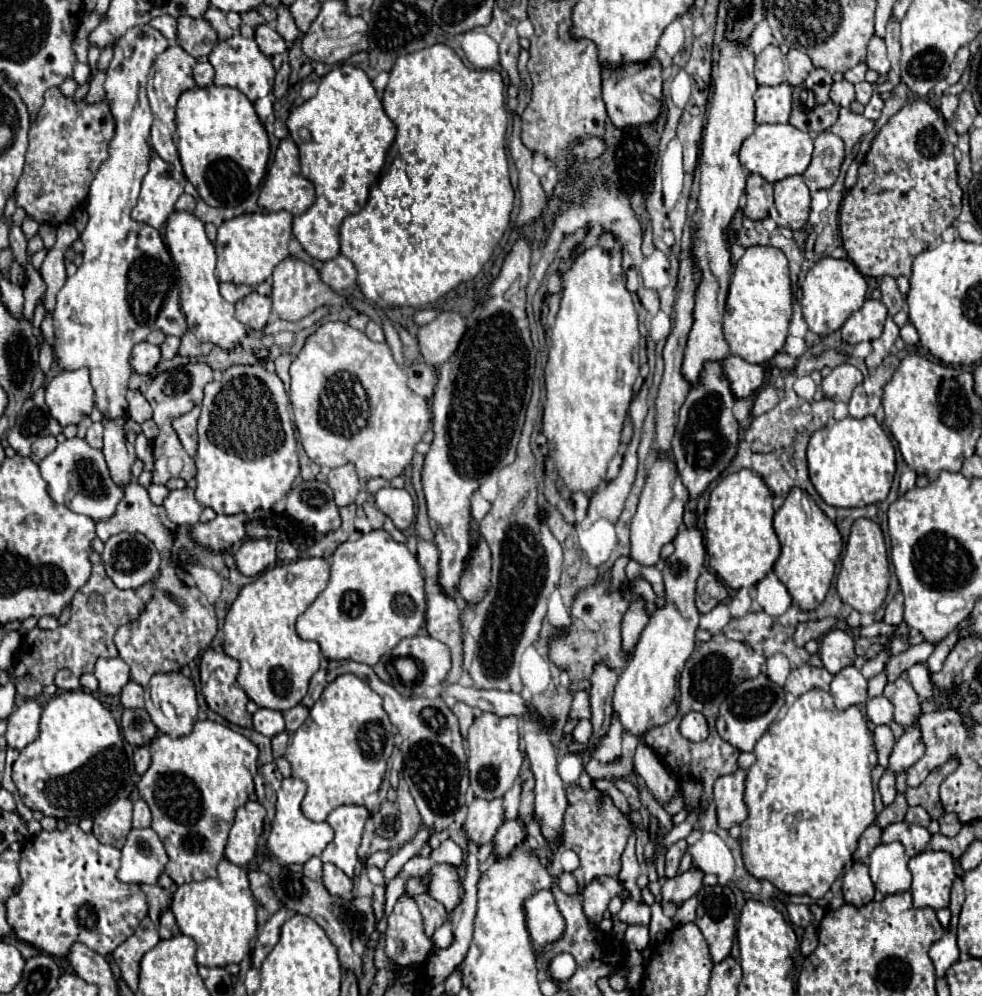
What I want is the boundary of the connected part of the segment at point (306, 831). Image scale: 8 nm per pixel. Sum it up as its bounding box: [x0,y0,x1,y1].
[267,777,335,865]

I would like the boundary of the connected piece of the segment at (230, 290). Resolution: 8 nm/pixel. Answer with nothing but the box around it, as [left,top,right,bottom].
[221,283,253,303]

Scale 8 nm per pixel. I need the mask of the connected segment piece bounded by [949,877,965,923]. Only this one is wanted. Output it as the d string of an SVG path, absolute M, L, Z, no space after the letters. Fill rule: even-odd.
M955 877L953 881L953 889L951 889L951 913L953 913L953 923L957 921L957 915L959 915L959 909L961 909L961 903L963 903L963 885L961 885L961 877Z

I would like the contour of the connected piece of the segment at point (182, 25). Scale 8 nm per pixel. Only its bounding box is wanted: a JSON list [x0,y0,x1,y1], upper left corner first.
[177,17,217,57]

